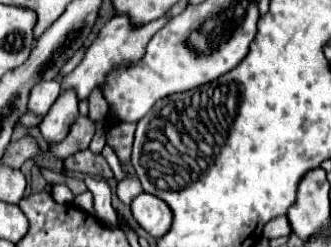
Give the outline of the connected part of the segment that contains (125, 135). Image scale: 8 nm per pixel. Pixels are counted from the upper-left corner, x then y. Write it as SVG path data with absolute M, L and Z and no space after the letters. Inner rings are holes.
M117 124L107 134L107 144L117 152L121 162L131 158L133 134L135 134L135 124Z

